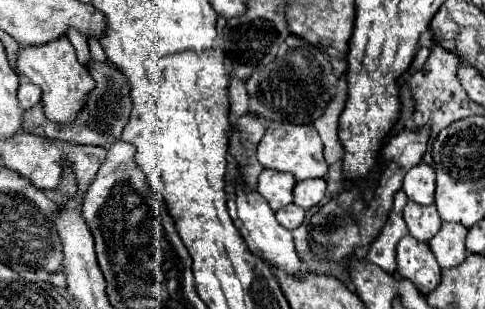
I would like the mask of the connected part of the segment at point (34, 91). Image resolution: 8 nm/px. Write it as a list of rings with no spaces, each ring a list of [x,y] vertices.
[[[22,81],[18,87],[18,101],[22,109],[30,109],[36,103],[40,103],[40,89],[38,85],[30,83],[30,81]]]

